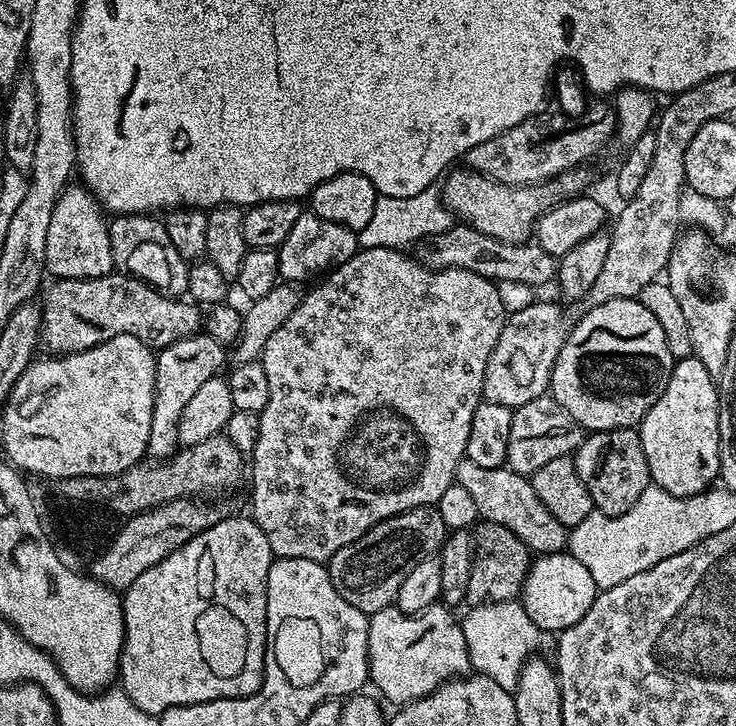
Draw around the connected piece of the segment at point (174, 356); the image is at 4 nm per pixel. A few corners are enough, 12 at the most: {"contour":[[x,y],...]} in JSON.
{"contour":[[207,334],[155,353],[147,455],[181,447],[178,418],[221,371],[226,348]]}

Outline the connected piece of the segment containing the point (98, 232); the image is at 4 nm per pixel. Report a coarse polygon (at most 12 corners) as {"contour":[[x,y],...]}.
{"contour":[[79,183],[50,214],[44,267],[58,280],[113,275],[105,209]]}

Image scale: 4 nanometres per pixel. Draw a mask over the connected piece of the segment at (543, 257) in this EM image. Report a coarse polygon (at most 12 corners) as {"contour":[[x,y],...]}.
{"contour":[[463,222],[431,237],[426,268],[551,285],[557,257]]}

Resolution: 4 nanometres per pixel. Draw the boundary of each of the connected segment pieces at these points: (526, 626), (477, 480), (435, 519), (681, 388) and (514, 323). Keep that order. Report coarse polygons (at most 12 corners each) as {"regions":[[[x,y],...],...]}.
{"regions":[[[505,605],[468,608],[462,627],[468,663],[515,689],[522,666],[541,651],[526,618]],[[465,458],[456,480],[483,519],[533,553],[565,551],[565,528],[529,477]],[[434,506],[378,522],[327,561],[334,590],[369,614],[437,555]],[[693,355],[638,425],[651,483],[720,475],[720,393]],[[548,300],[509,315],[482,390],[513,410],[545,395],[570,319]]]}

